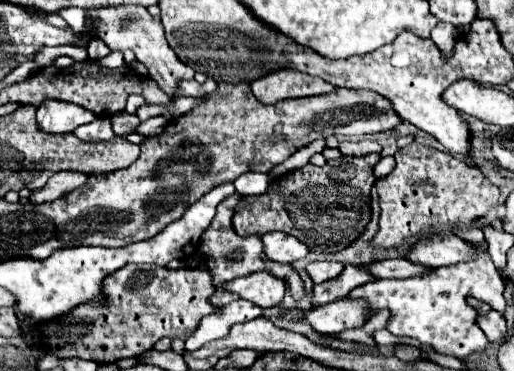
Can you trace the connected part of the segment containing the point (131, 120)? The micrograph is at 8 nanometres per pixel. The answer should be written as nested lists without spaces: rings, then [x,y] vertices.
[[[119,112],[110,116],[112,129],[116,136],[124,137],[135,132],[140,120],[137,115],[131,115],[127,112]]]

